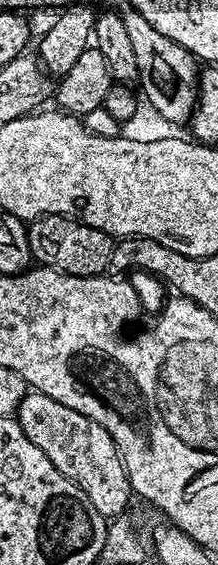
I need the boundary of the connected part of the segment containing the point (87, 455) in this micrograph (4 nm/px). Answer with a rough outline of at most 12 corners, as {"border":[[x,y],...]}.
{"border":[[34,391],[17,420],[103,518],[129,475],[101,423]]}

